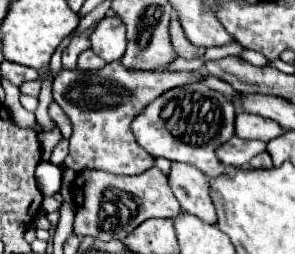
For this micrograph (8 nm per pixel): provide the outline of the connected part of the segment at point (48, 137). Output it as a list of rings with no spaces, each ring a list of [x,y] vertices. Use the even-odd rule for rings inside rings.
[[[60,130],[40,132],[40,134],[38,134],[38,138],[40,138],[40,144],[42,144],[42,158],[44,158],[44,160],[48,160],[48,158],[50,158],[52,148],[54,148],[54,146],[58,144],[58,140],[62,138],[62,136],[60,136]]]

